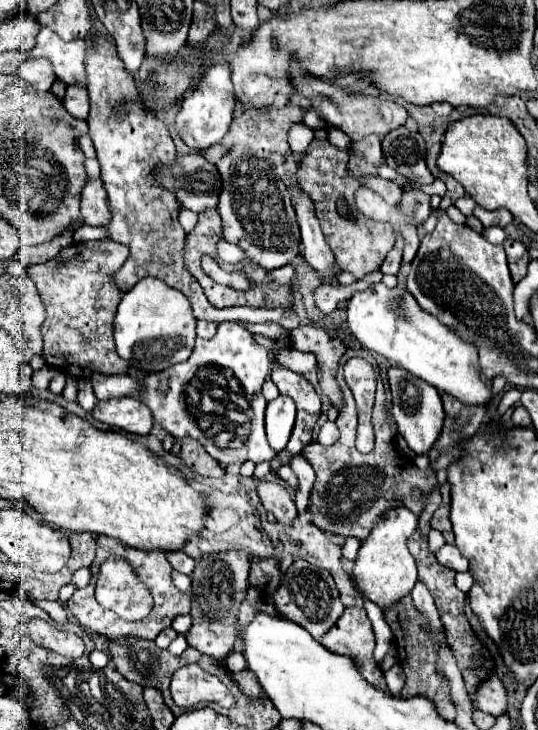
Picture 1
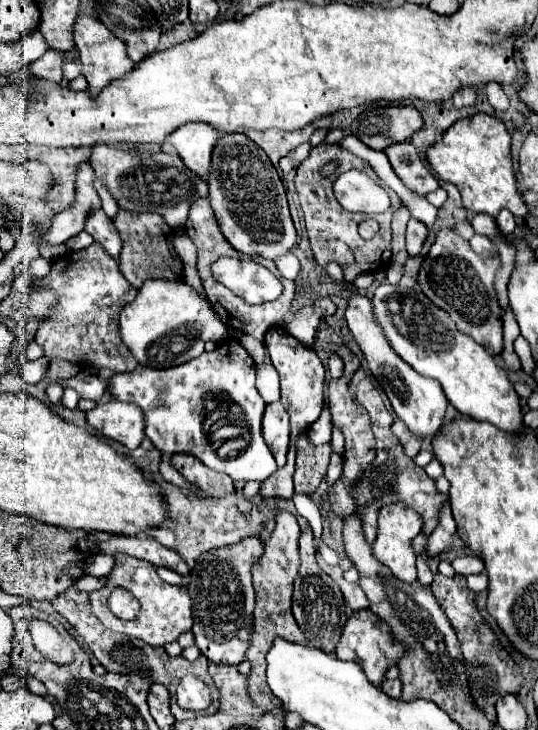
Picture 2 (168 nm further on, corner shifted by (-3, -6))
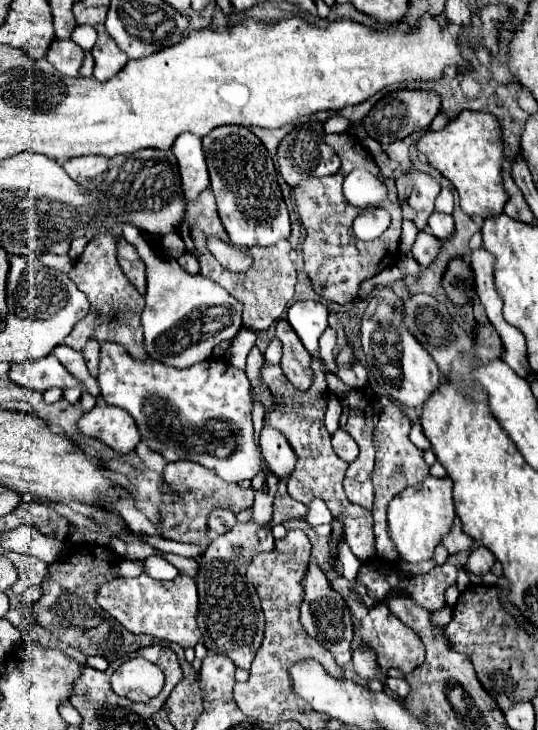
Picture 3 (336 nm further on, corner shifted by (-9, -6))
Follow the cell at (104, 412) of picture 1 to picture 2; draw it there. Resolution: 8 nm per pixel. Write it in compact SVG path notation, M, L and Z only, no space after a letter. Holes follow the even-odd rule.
M102 400L96 408L86 412L86 420L100 434L124 444L126 448L138 448L144 434L144 416L136 404L120 400Z

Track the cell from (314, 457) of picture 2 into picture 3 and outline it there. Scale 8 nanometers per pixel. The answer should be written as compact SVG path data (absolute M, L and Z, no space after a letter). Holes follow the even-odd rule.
M312 356L312 372L314 372L312 386L306 392L300 392L292 384L286 384L286 378L282 376L280 368L274 368L272 364L264 362L260 368L260 386L250 386L252 402L262 402L262 406L266 408L264 426L272 426L272 428L280 430L298 456L296 472L294 472L294 476L288 478L288 494L306 506L314 498L324 500L328 510L332 512L332 518L342 518L342 522L346 524L346 534L348 534L346 542L348 542L352 554L360 562L366 562L372 554L376 554L372 512L364 512L364 508L358 508L358 504L352 504L344 496L342 480L344 480L348 464L334 454L332 444L330 444L330 434L324 426L324 414L326 414L326 402L328 402L328 382L326 382L326 368L314 356Z

